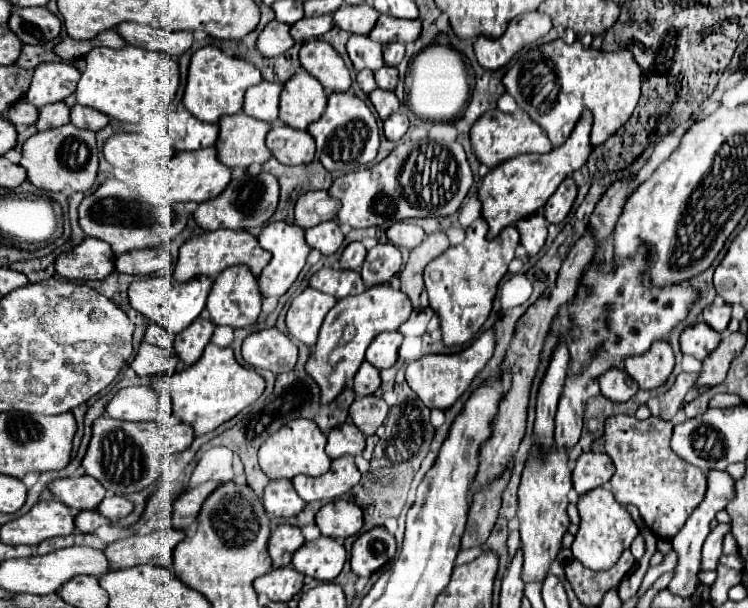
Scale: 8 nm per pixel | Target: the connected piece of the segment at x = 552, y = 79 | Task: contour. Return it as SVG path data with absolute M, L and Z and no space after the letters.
M563 39L543 47L529 47L521 51L511 69L503 77L503 85L517 105L547 133L553 147L559 147L571 135L575 123L585 109L593 115L591 145L603 145L615 135L631 117L641 97L641 69L633 55L625 49L617 53L603 53L583 49L579 41L565 45Z

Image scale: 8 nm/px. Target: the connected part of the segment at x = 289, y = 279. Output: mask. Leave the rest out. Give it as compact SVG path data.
M277 221L277 223L265 225L263 231L261 231L261 235L257 239L259 239L261 249L265 249L265 251L269 251L273 255L271 261L269 261L269 265L259 275L259 291L261 291L261 297L281 297L295 283L297 275L305 267L305 261L307 261L307 255L309 255L311 247L305 243L303 229L301 227L287 225L285 221Z

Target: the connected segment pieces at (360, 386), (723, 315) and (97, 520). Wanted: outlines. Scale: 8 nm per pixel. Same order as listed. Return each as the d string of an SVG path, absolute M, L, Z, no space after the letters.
M363 361L363 365L359 367L355 379L353 379L353 389L359 395L373 395L381 385L381 377L379 377L379 369L373 367L371 363Z
M723 303L723 305L709 305L703 309L703 319L707 325L711 325L715 331L723 333L731 321L731 305Z
M79 511L75 515L75 527L81 533L93 533L97 527L111 523L107 517L103 517L99 511Z

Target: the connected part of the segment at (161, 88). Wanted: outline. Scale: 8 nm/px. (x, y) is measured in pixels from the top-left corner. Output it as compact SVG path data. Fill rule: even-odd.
M97 47L85 57L85 71L77 85L77 103L97 109L117 121L137 123L145 113L157 107L167 107L179 89L179 63L159 51L147 51L141 47L109 49Z

